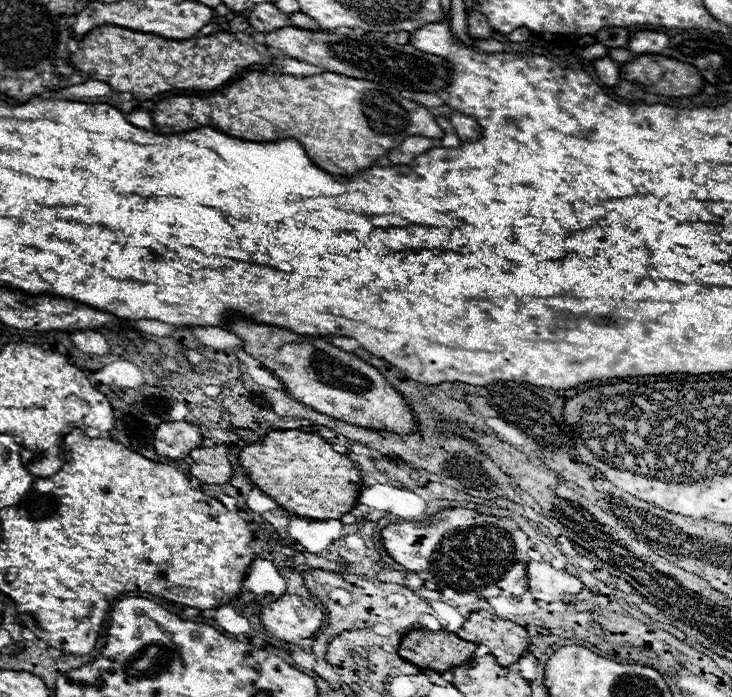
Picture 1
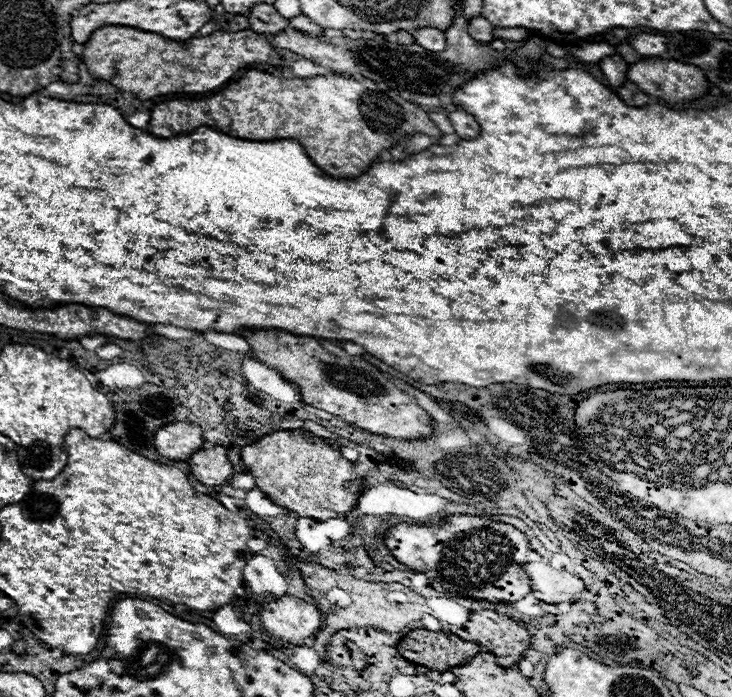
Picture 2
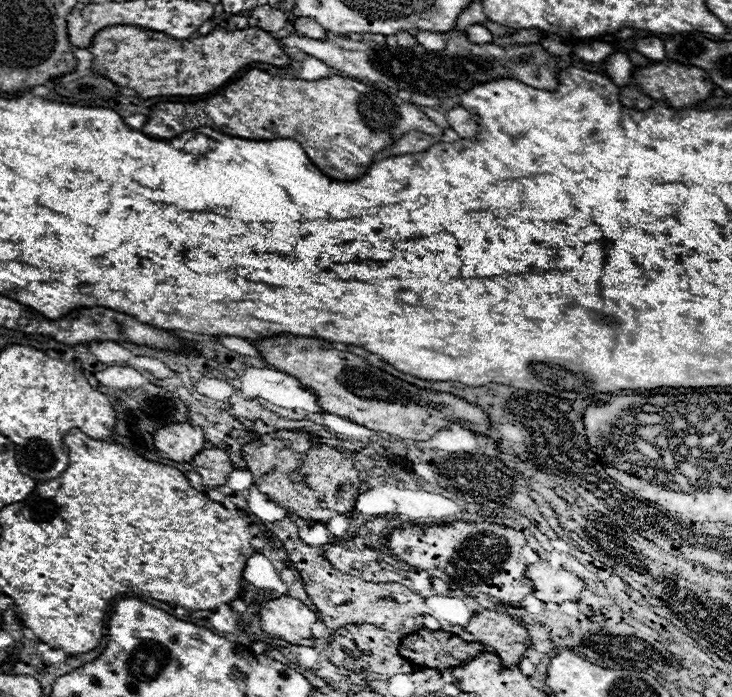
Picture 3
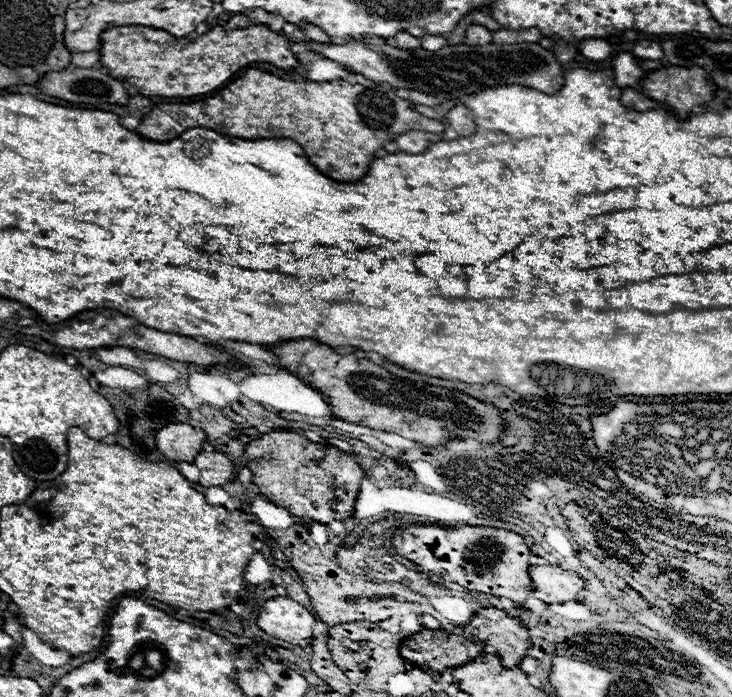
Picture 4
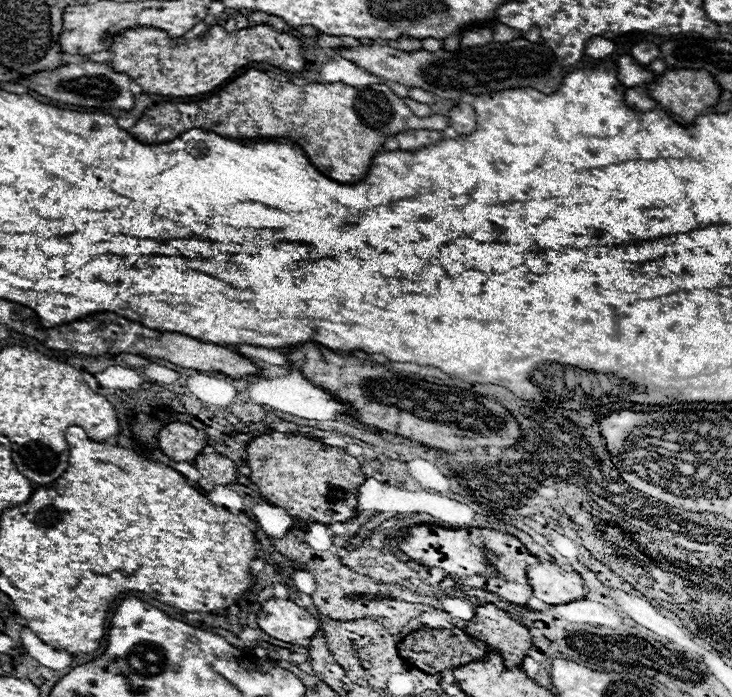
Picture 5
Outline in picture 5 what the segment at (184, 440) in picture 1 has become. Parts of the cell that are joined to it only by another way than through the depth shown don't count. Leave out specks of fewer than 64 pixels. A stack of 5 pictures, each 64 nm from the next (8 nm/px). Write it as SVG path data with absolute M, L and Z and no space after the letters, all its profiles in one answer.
M170 422L158 432L158 446L168 458L192 464L206 446L206 434L190 424Z

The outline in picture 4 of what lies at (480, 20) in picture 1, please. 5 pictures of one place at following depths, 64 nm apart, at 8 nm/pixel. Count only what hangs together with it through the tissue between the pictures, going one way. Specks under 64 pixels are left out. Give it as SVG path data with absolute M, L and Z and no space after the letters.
M468 26L466 30L466 38L464 38L466 44L488 44L492 42L492 32L484 26Z

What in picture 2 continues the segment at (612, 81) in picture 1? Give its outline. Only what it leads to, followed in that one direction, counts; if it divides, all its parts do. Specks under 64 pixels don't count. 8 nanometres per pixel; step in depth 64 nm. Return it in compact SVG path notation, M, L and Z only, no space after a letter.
M608 56L608 58L600 60L600 70L610 86L620 86L626 82L628 64L620 56Z

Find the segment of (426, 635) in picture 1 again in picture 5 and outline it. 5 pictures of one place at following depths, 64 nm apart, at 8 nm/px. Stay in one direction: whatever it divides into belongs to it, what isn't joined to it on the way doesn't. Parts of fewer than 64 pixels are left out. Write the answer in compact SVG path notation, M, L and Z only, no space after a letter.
M420 628L412 634L408 634L400 644L398 644L398 654L408 662L412 664L414 668L426 672L426 674L436 674L436 672L442 672L446 668L458 668L458 666L464 666L468 662L474 662L478 658L482 658L484 654L488 652L488 646L484 642L480 642L480 646L468 638L468 634L452 634L452 630L436 630L436 628Z

